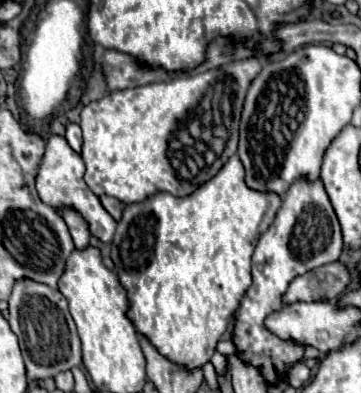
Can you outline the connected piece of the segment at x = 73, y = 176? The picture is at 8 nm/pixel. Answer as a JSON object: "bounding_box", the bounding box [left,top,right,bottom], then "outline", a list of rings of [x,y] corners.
{"bounding_box":[36,135,116,243],"outline":[[[52,135],[46,143],[46,153],[44,153],[44,159],[42,159],[42,165],[40,165],[40,173],[36,177],[36,189],[38,189],[38,195],[40,199],[54,207],[56,211],[64,209],[64,207],[70,207],[70,209],[76,209],[84,221],[88,221],[88,229],[92,233],[92,237],[96,237],[98,241],[102,243],[110,243],[112,237],[114,237],[114,231],[116,231],[116,219],[100,205],[100,199],[88,189],[86,181],[84,181],[84,161],[78,153],[74,153],[70,149],[70,145],[66,143],[64,137],[58,137],[58,135]]]}

